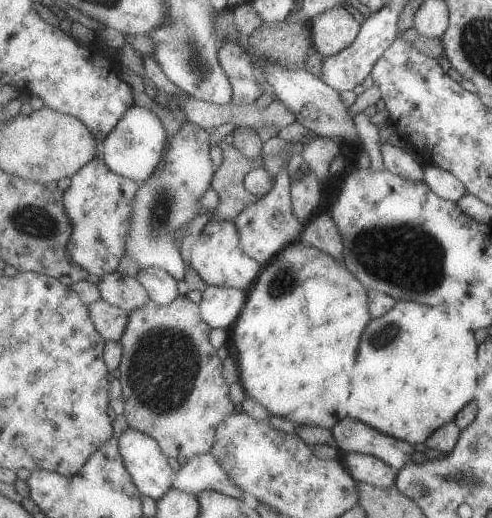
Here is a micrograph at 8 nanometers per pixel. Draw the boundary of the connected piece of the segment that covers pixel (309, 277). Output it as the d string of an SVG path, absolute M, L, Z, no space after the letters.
M299 240L286 247L282 253L278 254L270 263L263 266L260 272L260 277L255 283L255 286L248 291L248 303L244 308L243 315L238 320L238 325L233 327L231 334L231 343L233 352L238 357L238 365L240 365L240 379L243 386L244 393L252 400L257 401L264 406L272 415L284 417L288 419L295 426L302 425L316 425L316 427L326 427L326 429L333 429L338 425L339 421L346 419L349 413L352 413L352 385L350 385L350 375L354 371L354 365L358 363L358 345L362 339L362 333L368 331L368 323L372 323L372 317L369 309L367 299L367 288L358 279L344 261L340 262L332 255L324 253L321 249L313 245L305 244Z

